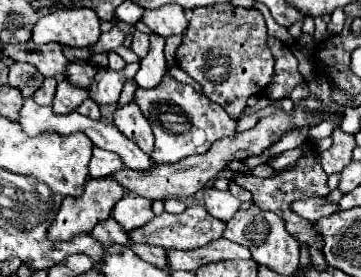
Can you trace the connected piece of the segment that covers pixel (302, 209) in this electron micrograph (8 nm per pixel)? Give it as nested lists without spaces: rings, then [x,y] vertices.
[[[318,196],[318,198],[296,200],[296,202],[292,204],[292,210],[294,210],[298,216],[302,216],[302,218],[306,218],[306,220],[310,220],[310,222],[316,222],[316,220],[320,220],[320,218],[332,214],[332,212],[338,212],[338,204],[328,202],[326,196]]]

